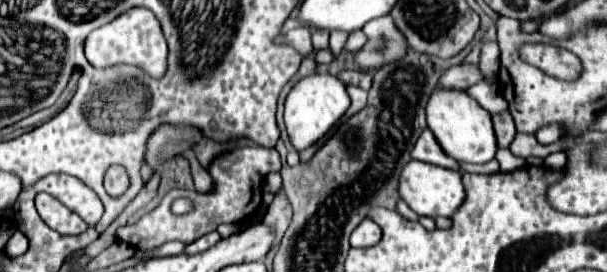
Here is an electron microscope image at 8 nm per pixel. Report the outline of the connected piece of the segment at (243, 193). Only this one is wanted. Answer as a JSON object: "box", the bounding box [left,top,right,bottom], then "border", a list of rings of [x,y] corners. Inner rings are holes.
{"box":[119,147,281,251],"border":[[[243,147],[237,149],[229,155],[221,155],[215,159],[209,167],[211,177],[215,179],[215,191],[209,195],[201,195],[197,191],[185,191],[185,189],[171,189],[161,205],[151,211],[149,215],[141,217],[135,225],[127,225],[119,229],[119,239],[133,245],[135,249],[141,251],[151,251],[161,247],[167,241],[183,241],[183,243],[193,243],[195,239],[215,231],[221,223],[239,223],[247,219],[247,213],[255,213],[257,207],[261,205],[261,181],[271,173],[279,171],[281,161],[277,149],[267,149],[267,147]],[[179,197],[185,197],[193,203],[193,213],[191,215],[171,215],[171,203]]]}

